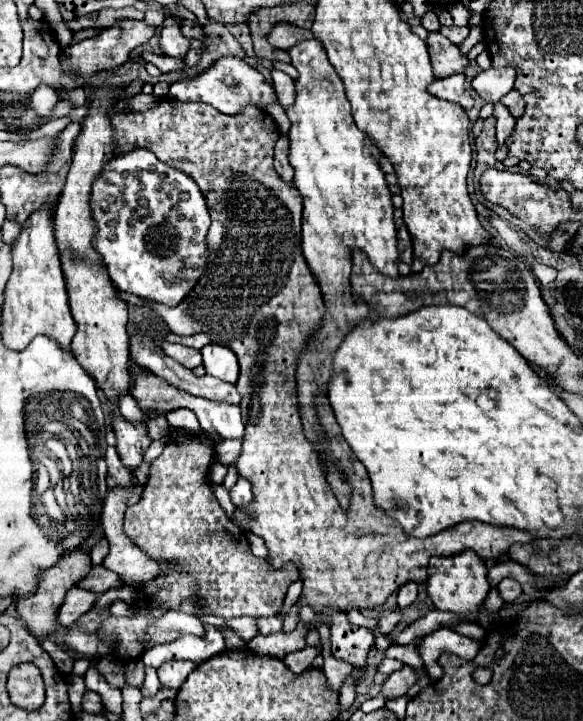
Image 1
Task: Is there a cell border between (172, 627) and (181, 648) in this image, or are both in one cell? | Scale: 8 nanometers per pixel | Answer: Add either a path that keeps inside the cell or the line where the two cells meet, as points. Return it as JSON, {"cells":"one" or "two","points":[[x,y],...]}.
{"cells":"two","points":[[143,652],[149,651],[149,648],[154,648],[157,644],[171,643],[183,636],[202,636],[204,634],[203,624]]}

